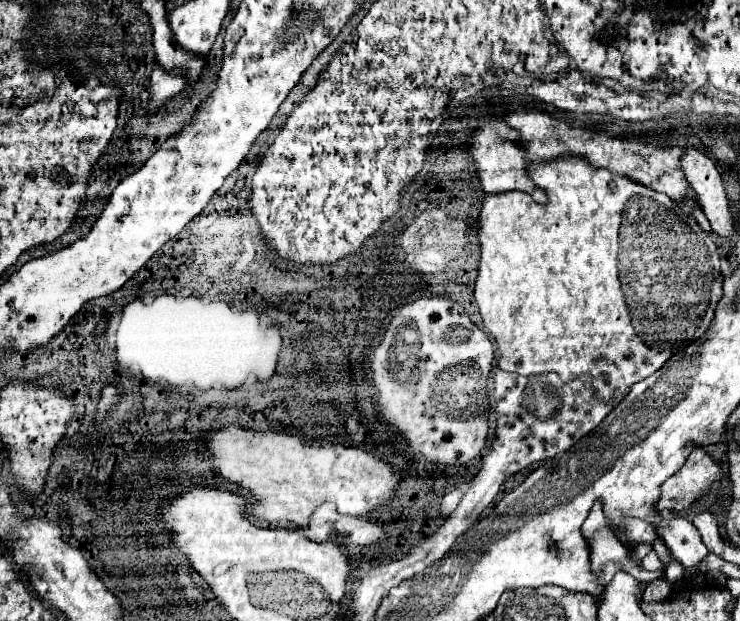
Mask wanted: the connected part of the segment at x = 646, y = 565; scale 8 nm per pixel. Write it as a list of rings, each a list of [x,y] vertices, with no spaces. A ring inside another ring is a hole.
[[[651,551],[643,561],[641,561],[641,569],[645,569],[645,571],[663,571],[663,563],[661,563],[661,559],[657,557],[657,553],[655,551]]]

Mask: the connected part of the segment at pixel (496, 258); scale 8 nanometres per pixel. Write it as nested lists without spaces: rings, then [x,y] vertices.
[[[567,155],[567,157],[557,157],[545,163],[531,163],[529,167],[529,177],[537,187],[541,187],[547,193],[547,203],[539,205],[533,199],[523,199],[523,193],[489,193],[485,195],[479,211],[479,245],[481,245],[481,263],[479,263],[479,277],[475,281],[475,301],[479,305],[479,313],[483,317],[483,323],[487,331],[495,337],[497,341],[497,351],[499,359],[497,365],[503,371],[515,371],[521,375],[529,373],[543,373],[543,371],[557,371],[563,381],[571,381],[583,373],[589,373],[593,377],[593,387],[597,391],[597,397],[611,401],[613,391],[619,389],[623,395],[629,393],[629,387],[649,375],[653,375],[661,365],[665,363],[665,353],[673,353],[675,349],[649,349],[641,337],[637,337],[637,329],[633,329],[633,321],[629,319],[629,281],[633,281],[629,269],[635,267],[635,263],[629,263],[623,253],[619,251],[625,243],[625,229],[631,229],[631,217],[625,217],[625,205],[629,205],[629,197],[637,197],[637,193],[645,193],[645,197],[657,197],[657,191],[629,179],[629,177],[619,177],[611,173],[609,169],[603,167],[593,167],[587,159],[579,155]]]

